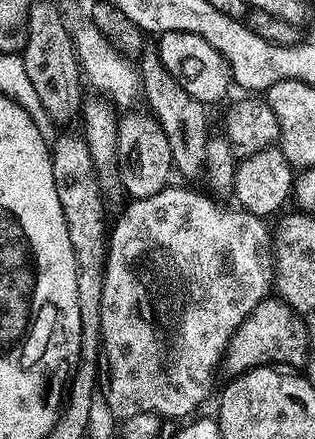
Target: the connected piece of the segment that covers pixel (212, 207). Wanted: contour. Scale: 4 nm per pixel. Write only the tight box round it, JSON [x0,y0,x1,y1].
[100,188,270,420]

